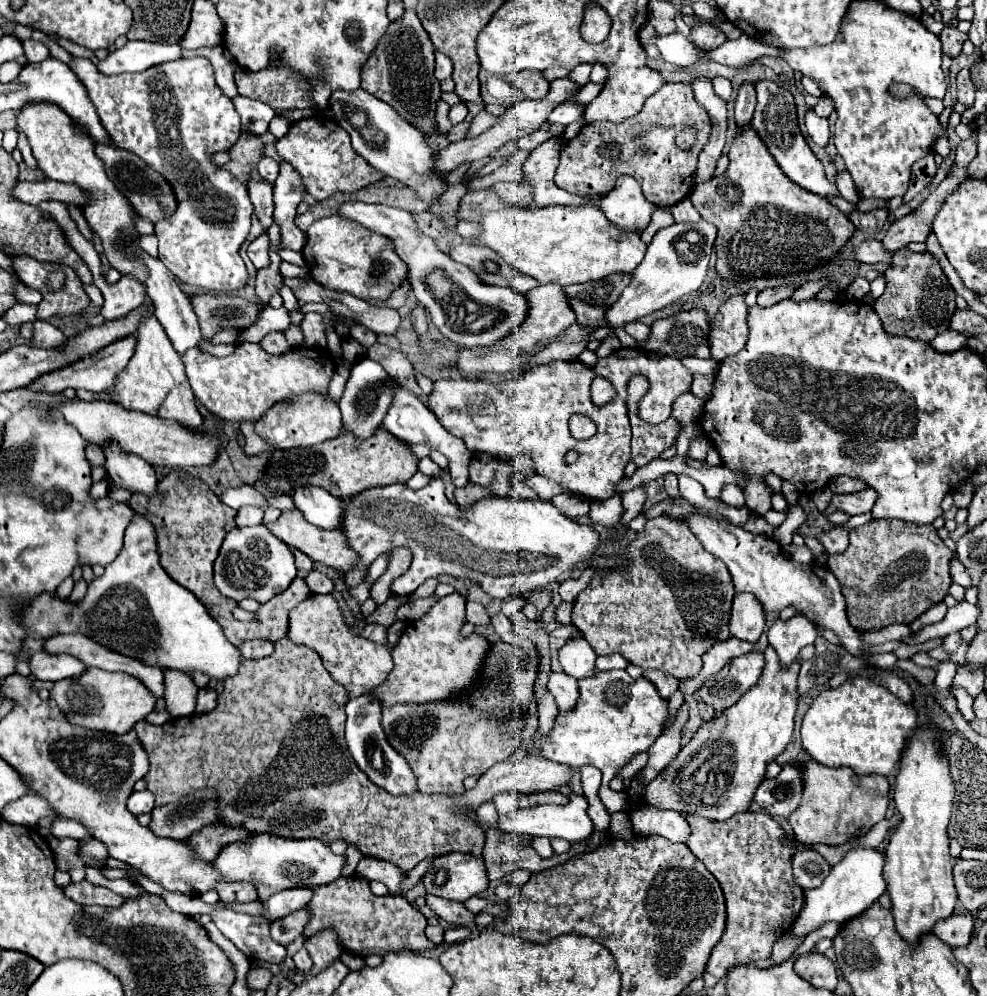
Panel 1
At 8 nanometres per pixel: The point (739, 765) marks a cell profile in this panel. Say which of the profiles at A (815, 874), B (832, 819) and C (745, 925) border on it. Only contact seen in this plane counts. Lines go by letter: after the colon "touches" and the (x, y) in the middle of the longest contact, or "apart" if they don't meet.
A: apart
B: apart
C: touches (715, 819)

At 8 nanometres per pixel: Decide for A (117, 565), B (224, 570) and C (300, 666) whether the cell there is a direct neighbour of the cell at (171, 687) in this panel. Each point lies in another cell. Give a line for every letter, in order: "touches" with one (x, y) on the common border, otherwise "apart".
A: touches (178, 671)
B: apart
C: touches (182, 716)

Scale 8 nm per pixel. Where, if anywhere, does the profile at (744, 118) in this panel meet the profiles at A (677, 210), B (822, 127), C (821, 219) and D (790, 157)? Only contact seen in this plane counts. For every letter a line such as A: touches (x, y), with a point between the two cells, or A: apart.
A: apart
B: apart
C: touches (734, 118)
D: touches (756, 103)

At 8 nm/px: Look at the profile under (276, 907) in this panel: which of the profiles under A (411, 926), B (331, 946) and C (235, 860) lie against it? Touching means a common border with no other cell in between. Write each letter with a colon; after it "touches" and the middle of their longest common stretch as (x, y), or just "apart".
A: touches (310, 898)
B: apart
C: touches (287, 889)

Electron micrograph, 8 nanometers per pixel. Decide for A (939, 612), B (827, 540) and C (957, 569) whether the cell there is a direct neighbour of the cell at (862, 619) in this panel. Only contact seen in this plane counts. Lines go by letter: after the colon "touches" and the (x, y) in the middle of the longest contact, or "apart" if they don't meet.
A: touches (926, 610)
B: touches (845, 549)
C: touches (949, 568)

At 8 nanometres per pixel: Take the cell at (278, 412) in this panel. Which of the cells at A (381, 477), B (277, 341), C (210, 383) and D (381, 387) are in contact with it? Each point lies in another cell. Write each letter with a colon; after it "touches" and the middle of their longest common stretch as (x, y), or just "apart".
A: touches (309, 445)
B: apart
C: touches (290, 398)
D: touches (341, 417)

